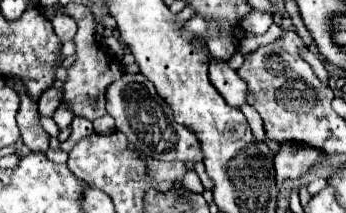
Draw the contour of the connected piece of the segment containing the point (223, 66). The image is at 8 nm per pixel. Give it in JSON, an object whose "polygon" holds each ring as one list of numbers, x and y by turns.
{"polygon":[[213,58,209,64,209,80,227,100,227,104,239,108,247,102,247,84,245,80,221,58]]}

